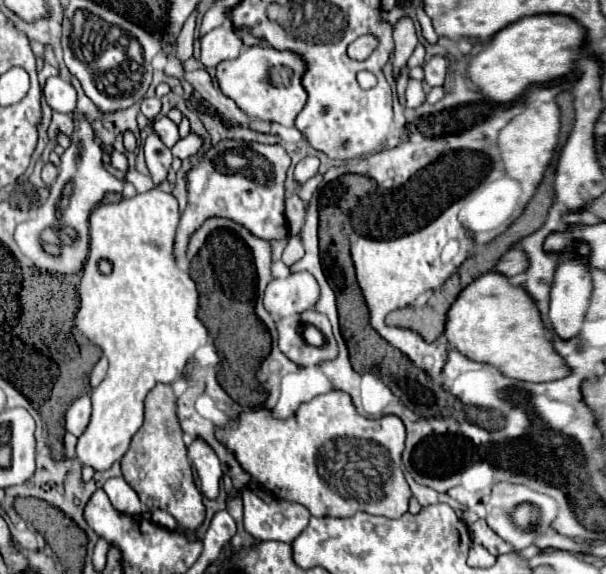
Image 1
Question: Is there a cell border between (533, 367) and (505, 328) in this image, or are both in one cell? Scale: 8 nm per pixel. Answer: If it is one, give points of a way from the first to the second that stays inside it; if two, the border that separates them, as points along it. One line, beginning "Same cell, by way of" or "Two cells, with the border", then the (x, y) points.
Same cell, by way of (517, 351)

